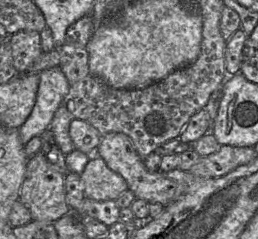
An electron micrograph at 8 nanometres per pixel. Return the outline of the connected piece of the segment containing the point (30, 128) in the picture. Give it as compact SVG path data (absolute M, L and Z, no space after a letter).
M60 67L42 71L36 95L35 105L29 117L19 128L22 144L25 146L35 136L40 136L49 129L58 108L69 92L70 85Z

